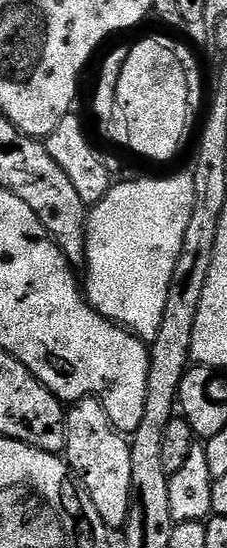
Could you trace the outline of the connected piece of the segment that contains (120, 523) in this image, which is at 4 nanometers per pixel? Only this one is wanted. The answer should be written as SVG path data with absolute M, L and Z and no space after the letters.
M85 397L67 410L64 418L64 451L81 490L88 494L94 511L112 531L123 530L130 507L130 441L110 423L106 411L94 397Z

